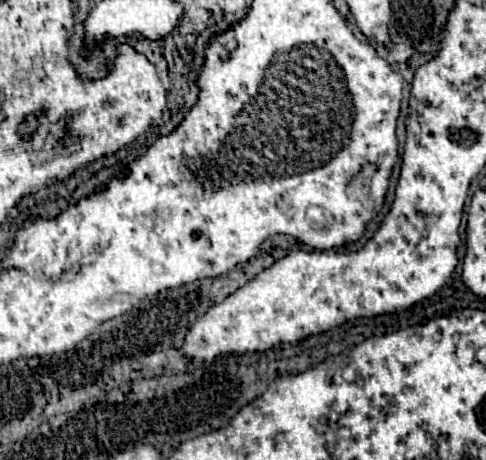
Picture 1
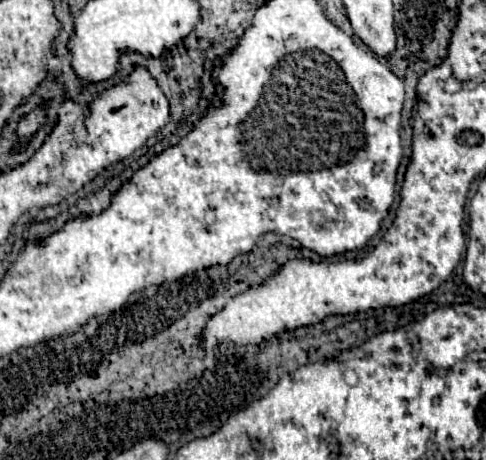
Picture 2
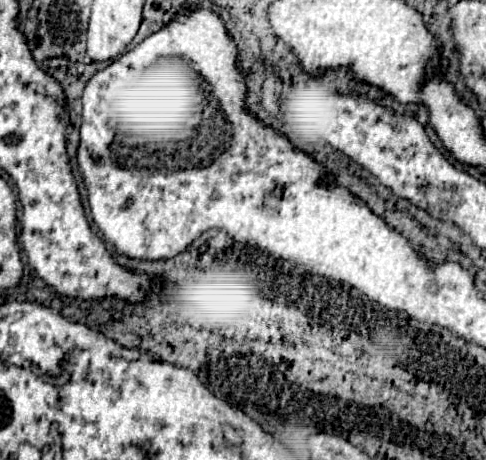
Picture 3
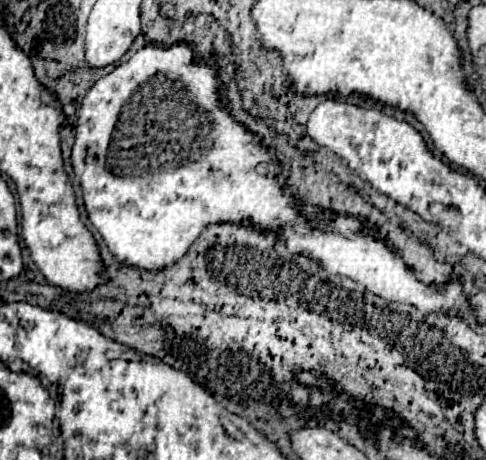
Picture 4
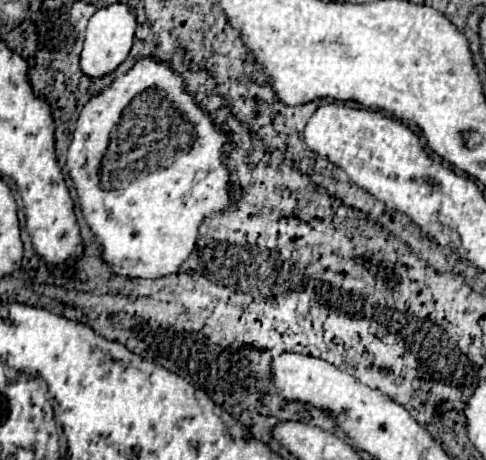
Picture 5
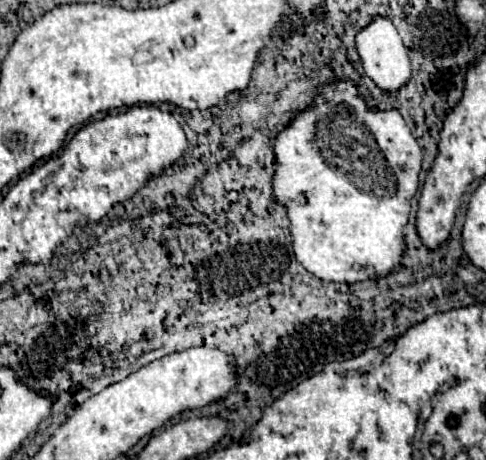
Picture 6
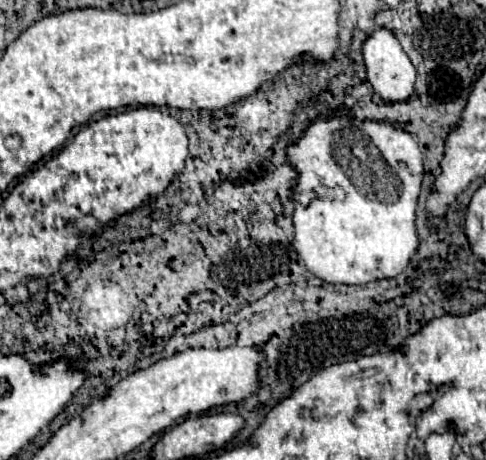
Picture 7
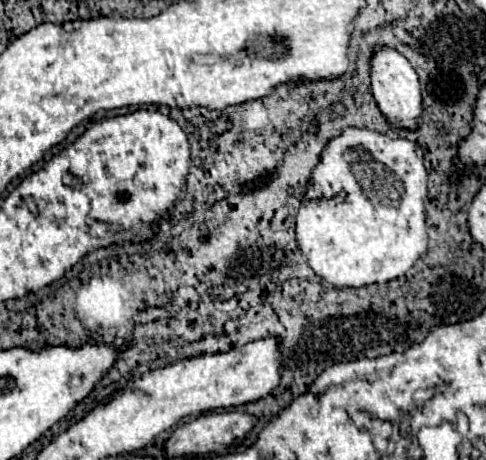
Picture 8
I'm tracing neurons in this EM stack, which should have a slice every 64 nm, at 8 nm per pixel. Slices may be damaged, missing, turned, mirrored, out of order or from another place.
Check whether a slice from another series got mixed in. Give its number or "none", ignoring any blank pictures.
none

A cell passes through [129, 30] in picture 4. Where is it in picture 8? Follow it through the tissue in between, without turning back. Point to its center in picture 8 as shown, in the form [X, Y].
[396, 87]

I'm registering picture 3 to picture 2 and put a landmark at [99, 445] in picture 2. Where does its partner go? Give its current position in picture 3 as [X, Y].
[386, 445]

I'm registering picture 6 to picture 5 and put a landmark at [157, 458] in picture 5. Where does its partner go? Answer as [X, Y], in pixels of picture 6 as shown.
[328, 458]

